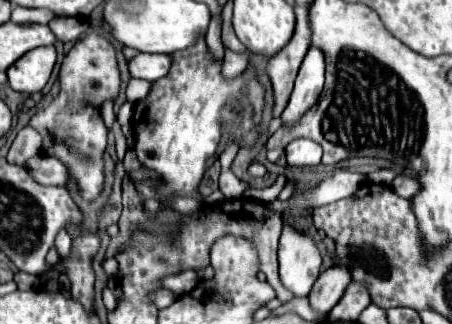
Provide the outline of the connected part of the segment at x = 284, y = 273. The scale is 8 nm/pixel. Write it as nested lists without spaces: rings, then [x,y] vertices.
[[[291,226],[283,228],[279,242],[279,276],[293,296],[307,296],[319,276],[321,254],[313,240]]]

